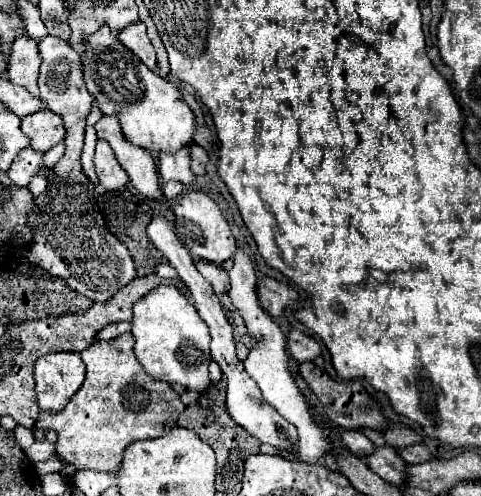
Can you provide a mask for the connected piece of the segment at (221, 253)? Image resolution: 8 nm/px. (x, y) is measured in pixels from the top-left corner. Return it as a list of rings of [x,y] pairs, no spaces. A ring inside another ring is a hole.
[[[188,191],[182,197],[178,197],[178,201],[172,205],[174,215],[176,215],[176,233],[180,235],[180,239],[184,241],[184,245],[188,247],[190,255],[194,259],[206,259],[210,263],[220,265],[222,261],[230,259],[234,255],[234,251],[238,249],[236,239],[220,211],[220,207],[216,205],[216,201],[212,201],[206,193],[202,191]]]

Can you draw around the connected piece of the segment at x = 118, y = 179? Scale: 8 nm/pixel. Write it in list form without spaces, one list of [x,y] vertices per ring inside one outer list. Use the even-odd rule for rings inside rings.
[[[98,141],[96,155],[94,155],[94,165],[96,165],[100,185],[104,189],[112,191],[112,189],[120,189],[128,183],[126,171],[122,171],[112,147],[106,141]]]

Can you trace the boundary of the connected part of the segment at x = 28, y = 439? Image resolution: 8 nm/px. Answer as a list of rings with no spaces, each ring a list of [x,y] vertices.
[[[18,425],[18,427],[14,429],[14,433],[16,433],[16,443],[20,445],[20,449],[22,449],[22,451],[26,451],[26,449],[28,449],[28,447],[34,443],[32,429],[26,429],[26,427]]]

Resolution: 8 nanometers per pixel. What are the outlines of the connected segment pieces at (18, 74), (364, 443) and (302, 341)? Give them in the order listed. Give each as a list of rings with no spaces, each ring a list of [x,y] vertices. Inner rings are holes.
[[[22,35],[14,41],[12,55],[8,61],[8,79],[26,87],[34,97],[40,95],[38,91],[38,69],[40,69],[40,55],[38,55],[38,41]]]
[[[342,431],[342,439],[348,449],[360,459],[364,459],[366,455],[370,455],[370,451],[376,449],[376,445],[362,431]]]
[[[294,329],[288,333],[288,351],[298,363],[304,363],[304,361],[314,361],[320,355],[320,345],[314,337]]]

